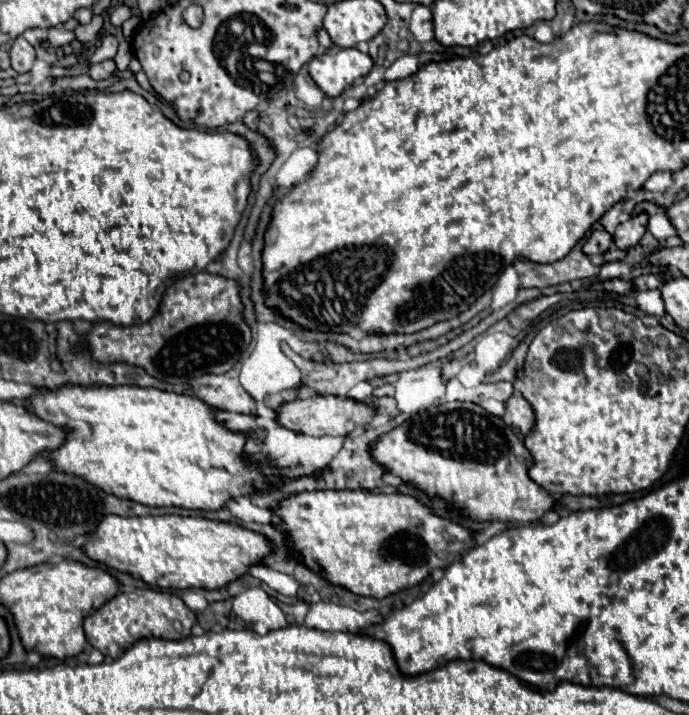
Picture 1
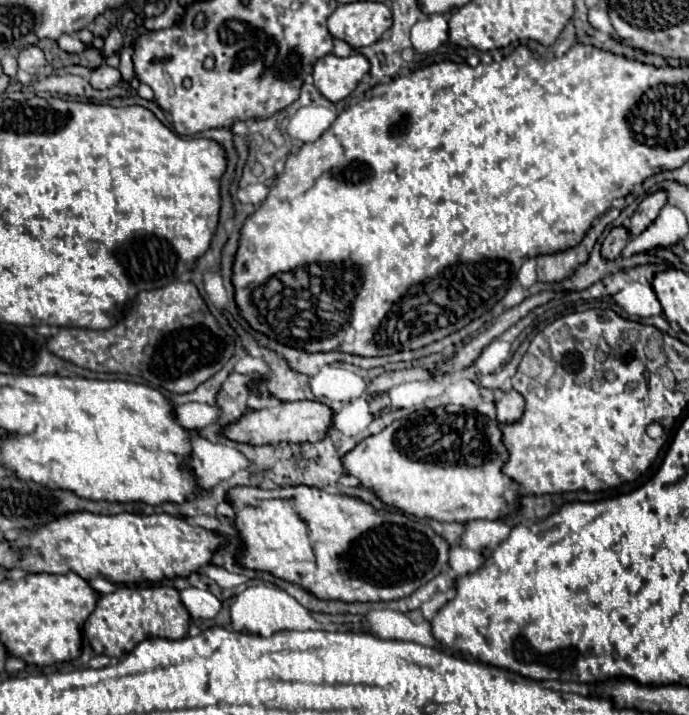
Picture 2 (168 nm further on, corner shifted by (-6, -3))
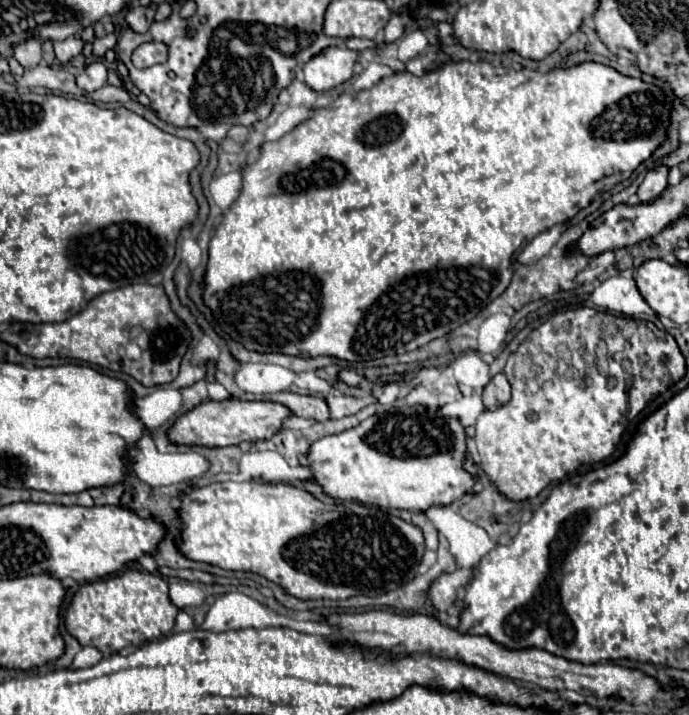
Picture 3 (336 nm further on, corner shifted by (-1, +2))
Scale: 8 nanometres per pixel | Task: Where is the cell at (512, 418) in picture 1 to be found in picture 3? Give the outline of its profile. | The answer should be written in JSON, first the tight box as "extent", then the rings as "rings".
{"extent":[483,373,511,409],"rings":[[[503,373],[495,375],[483,389],[483,405],[485,409],[497,409],[511,399],[511,387]]]}

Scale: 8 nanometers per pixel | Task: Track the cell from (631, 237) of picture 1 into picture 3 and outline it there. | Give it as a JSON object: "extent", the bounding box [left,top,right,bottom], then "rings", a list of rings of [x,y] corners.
{"extent":[637,165,669,203],"rings":[[[657,165],[655,169],[647,171],[647,175],[645,175],[645,179],[637,191],[641,203],[649,203],[663,193],[663,189],[667,187],[667,171],[669,169],[665,165]]]}

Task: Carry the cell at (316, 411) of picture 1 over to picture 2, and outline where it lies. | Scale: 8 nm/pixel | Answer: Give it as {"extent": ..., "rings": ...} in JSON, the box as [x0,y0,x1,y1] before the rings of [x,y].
{"extent":[224,400,332,446],"rings":[[[300,400],[300,402],[282,402],[278,406],[266,410],[252,410],[244,414],[236,424],[228,426],[224,432],[234,442],[246,442],[254,446],[262,444],[278,444],[278,442],[314,442],[322,440],[326,432],[332,428],[332,408],[318,400]]]}

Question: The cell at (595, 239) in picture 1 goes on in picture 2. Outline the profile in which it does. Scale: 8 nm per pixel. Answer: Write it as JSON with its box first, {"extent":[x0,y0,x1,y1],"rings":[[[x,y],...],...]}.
{"extent":[602,226,628,260],"rings":[[[622,226],[612,228],[610,234],[602,242],[602,258],[606,258],[606,260],[620,258],[620,252],[626,246],[626,242],[628,242],[628,230]]]}

